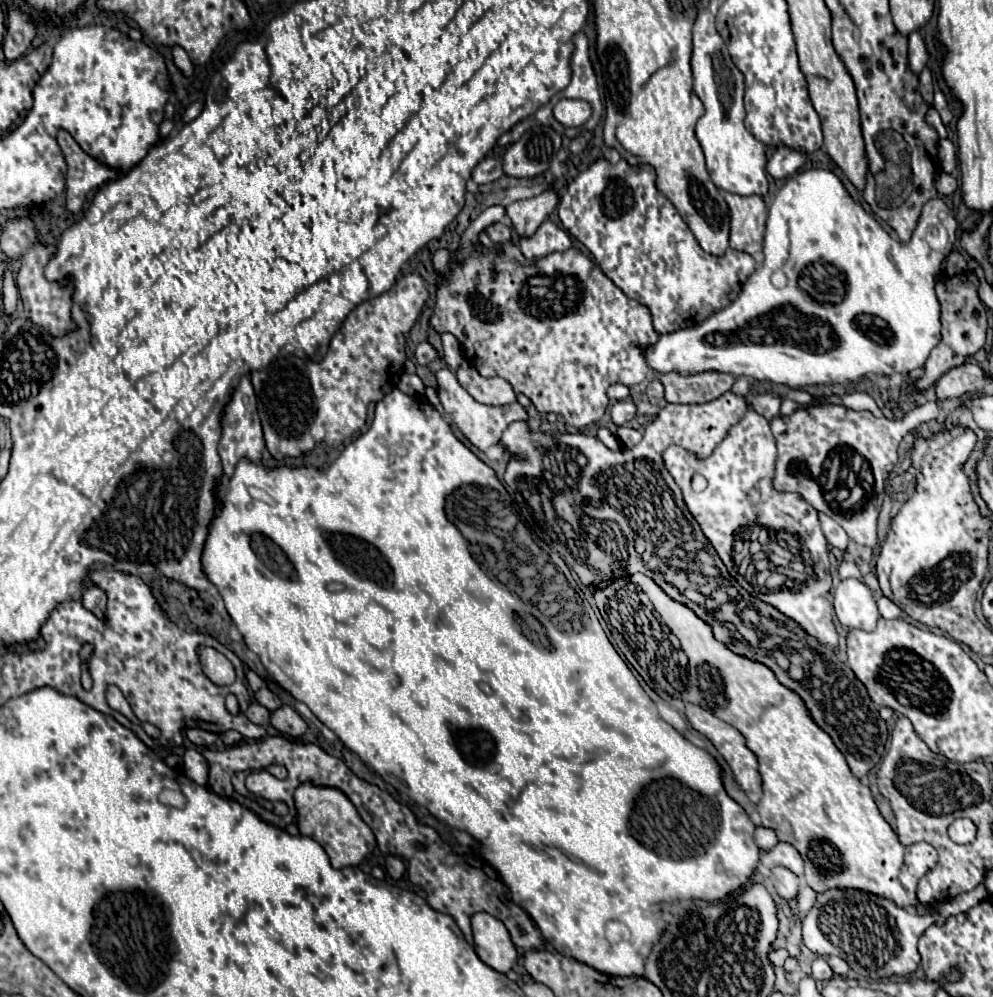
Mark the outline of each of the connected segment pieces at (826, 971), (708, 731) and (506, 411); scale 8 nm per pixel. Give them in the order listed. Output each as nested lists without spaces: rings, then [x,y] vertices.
[[[824,958],[814,960],[814,964],[812,964],[812,976],[814,976],[816,980],[830,980],[830,978],[832,978],[832,970],[830,970],[830,966],[826,964]]]
[[[686,704],[686,710],[684,710],[688,722],[692,724],[694,730],[698,730],[700,734],[704,734],[712,744],[714,748],[722,754],[722,758],[728,762],[732,774],[734,774],[734,780],[736,784],[740,786],[740,790],[744,790],[746,794],[760,794],[760,786],[762,786],[762,780],[760,780],[760,774],[758,774],[758,762],[756,762],[756,756],[746,748],[746,742],[744,742],[744,736],[732,728],[730,724],[726,724],[724,720],[720,720],[718,716],[714,716],[710,710],[704,710],[696,704]]]
[[[442,368],[442,370],[436,374],[436,380],[438,380],[438,396],[440,396],[440,402],[442,402],[444,410],[446,410],[446,414],[450,412],[452,422],[454,422],[454,424],[464,432],[464,436],[466,436],[474,446],[478,446],[482,452],[500,442],[500,436],[502,436],[502,432],[508,428],[508,424],[520,422],[520,420],[526,420],[526,418],[528,418],[526,410],[524,410],[520,404],[486,406],[486,404],[476,402],[476,400],[458,384],[456,376],[454,376],[448,368]]]

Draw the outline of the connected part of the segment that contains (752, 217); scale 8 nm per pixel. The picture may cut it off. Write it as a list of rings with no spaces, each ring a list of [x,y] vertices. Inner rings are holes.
[[[722,192],[730,208],[730,248],[754,256],[762,250],[766,206],[760,196],[738,196]]]

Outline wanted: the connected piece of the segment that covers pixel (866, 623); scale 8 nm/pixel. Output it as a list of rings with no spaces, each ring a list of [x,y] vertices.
[[[854,578],[842,580],[838,584],[834,592],[834,610],[840,624],[848,630],[860,628],[870,632],[876,628],[880,618],[872,590]]]

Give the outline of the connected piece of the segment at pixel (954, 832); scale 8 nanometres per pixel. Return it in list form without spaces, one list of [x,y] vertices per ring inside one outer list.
[[[958,818],[950,824],[948,834],[955,843],[969,843],[976,838],[976,826],[968,818]]]

